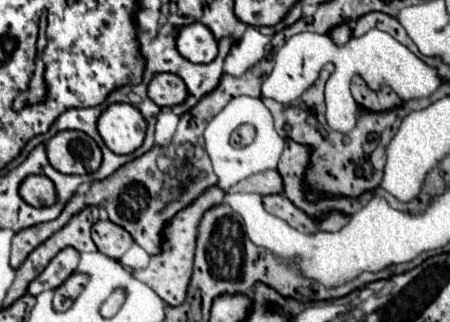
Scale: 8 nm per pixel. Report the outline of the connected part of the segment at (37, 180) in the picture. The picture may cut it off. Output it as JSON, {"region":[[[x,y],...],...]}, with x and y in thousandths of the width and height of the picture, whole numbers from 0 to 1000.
{"region":[[[100,543],[56,550],[56,562],[42,575],[42,606],[56,630],[64,630],[73,643],[109,643],[127,618],[118,562]]]}

